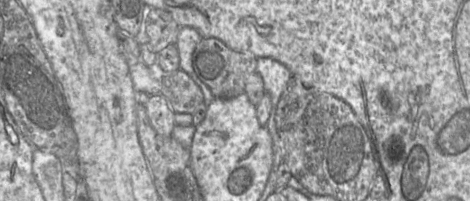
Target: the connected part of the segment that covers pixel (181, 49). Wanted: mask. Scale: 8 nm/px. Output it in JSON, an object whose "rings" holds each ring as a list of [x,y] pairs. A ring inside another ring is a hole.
{"rings":[[[184,26],[180,28],[175,46],[179,53],[180,69],[186,72],[195,84],[201,89],[204,96],[203,103],[209,105],[215,96],[210,89],[197,77],[192,64],[192,55],[194,50],[202,39],[200,34],[191,27]]]}

